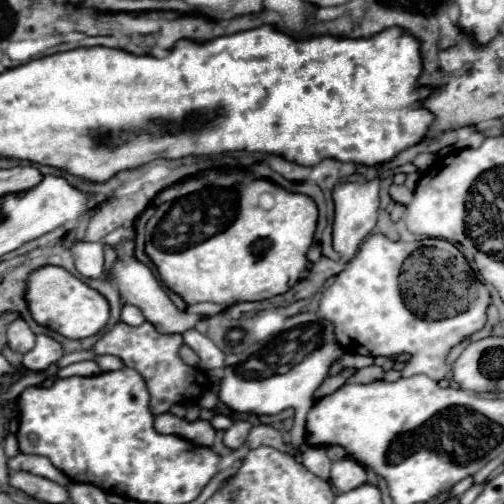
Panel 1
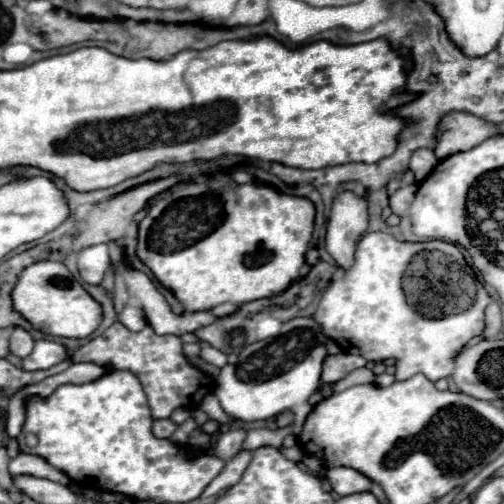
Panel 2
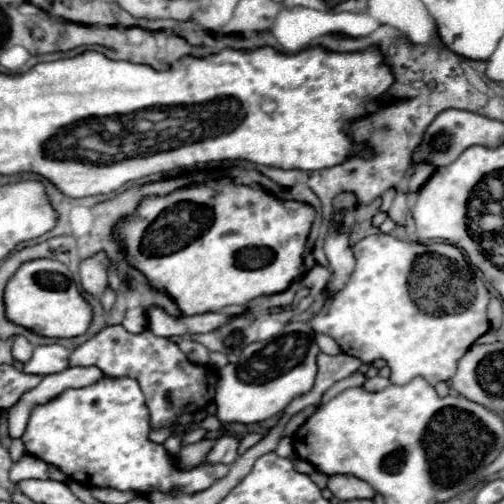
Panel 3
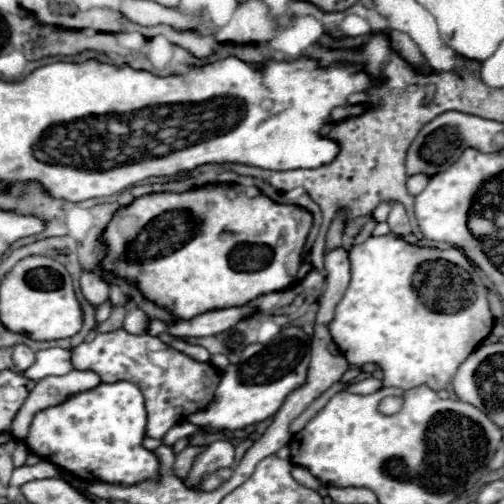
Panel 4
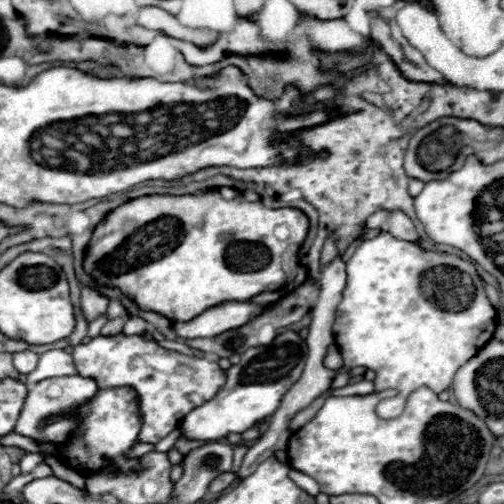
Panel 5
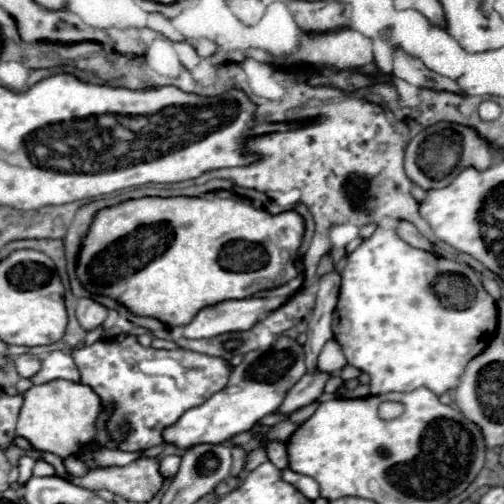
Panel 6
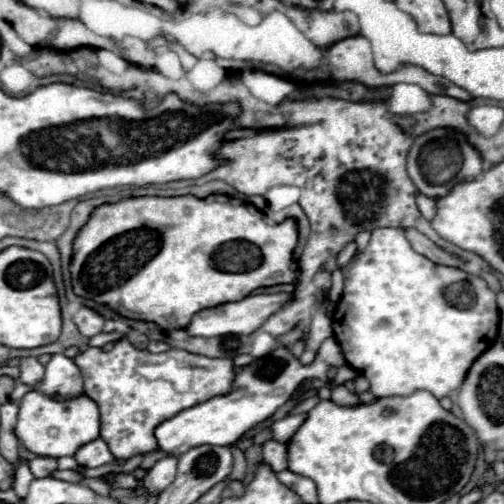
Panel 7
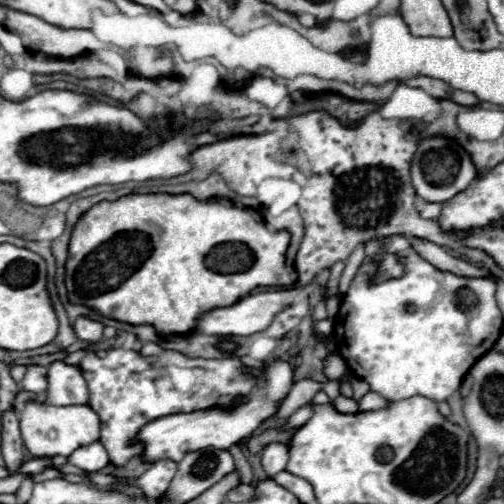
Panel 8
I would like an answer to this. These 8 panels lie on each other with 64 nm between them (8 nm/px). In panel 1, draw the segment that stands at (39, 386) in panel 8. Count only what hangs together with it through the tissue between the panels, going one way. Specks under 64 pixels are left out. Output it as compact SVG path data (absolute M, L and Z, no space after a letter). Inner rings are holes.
M16 318L10 326L8 326L8 346L20 354L32 350L32 344L34 344L36 336L34 332L28 328L26 320L24 318Z

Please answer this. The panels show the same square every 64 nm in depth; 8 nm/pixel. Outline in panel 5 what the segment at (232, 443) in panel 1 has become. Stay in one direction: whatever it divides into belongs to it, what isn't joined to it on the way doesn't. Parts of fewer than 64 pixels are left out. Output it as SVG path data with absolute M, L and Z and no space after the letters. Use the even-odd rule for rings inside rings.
M224 440L208 442L184 456L184 474L176 482L180 500L200 500L208 492L208 484L222 472L232 468L232 446Z

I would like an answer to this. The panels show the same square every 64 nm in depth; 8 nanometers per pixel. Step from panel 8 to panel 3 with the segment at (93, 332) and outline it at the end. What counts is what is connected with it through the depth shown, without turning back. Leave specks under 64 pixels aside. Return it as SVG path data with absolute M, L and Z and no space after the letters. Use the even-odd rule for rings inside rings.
M96 252L94 256L88 256L80 262L80 280L86 292L102 296L108 284L106 268L108 268L108 256L104 252Z

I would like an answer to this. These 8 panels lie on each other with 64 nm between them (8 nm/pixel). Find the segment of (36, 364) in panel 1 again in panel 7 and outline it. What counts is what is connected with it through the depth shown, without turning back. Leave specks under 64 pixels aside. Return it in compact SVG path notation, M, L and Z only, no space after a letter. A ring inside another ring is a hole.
M52 354L46 364L44 378L36 384L36 388L42 392L68 392L68 396L72 396L72 392L84 392L84 380L72 358Z

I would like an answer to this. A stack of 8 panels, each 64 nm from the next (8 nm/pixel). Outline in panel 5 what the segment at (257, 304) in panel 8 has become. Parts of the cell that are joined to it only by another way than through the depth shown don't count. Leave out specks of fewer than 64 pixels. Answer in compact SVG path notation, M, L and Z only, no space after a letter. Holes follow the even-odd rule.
M226 302L216 308L208 308L200 316L192 318L190 322L182 322L174 326L176 336L180 338L212 338L226 330L240 328L248 324L254 316L262 312L260 306L252 302Z

